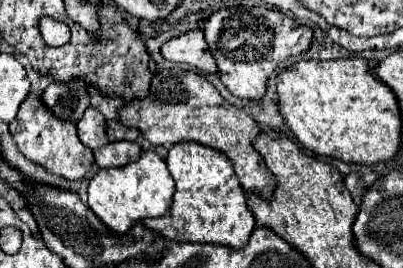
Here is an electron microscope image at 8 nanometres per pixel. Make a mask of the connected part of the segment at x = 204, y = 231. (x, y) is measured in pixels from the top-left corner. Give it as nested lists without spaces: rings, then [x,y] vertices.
[[[175,143],[169,149],[167,165],[175,179],[171,209],[157,219],[143,219],[143,225],[175,243],[211,243],[243,247],[255,227],[255,217],[245,203],[245,191],[223,151],[201,143]]]

